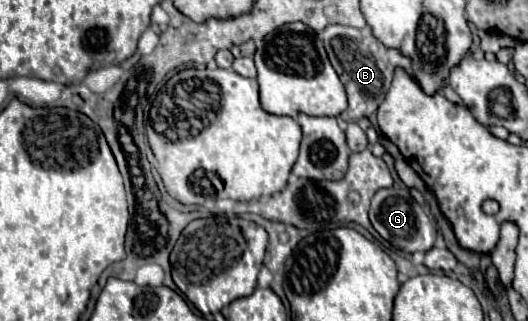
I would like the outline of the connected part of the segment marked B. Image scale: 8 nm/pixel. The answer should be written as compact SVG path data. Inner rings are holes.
M328 25L326 29L322 29L320 37L322 37L322 43L326 47L326 53L328 53L332 67L336 69L340 81L346 87L348 109L342 113L344 121L358 121L362 117L370 117L378 109L378 105L382 103L382 99L390 87L394 67L408 69L412 65L410 57L406 57L402 51L388 49L374 37L366 39L354 27Z

